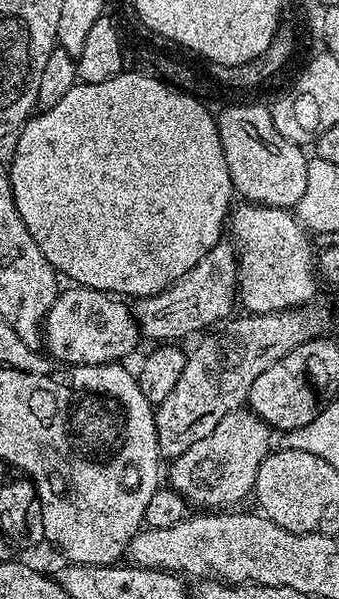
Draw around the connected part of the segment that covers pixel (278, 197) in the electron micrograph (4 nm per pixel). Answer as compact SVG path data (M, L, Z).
M266 103L231 104L223 113L218 113L217 123L232 189L253 204L288 210L298 207L305 194L309 158L300 145L277 130L270 107Z

